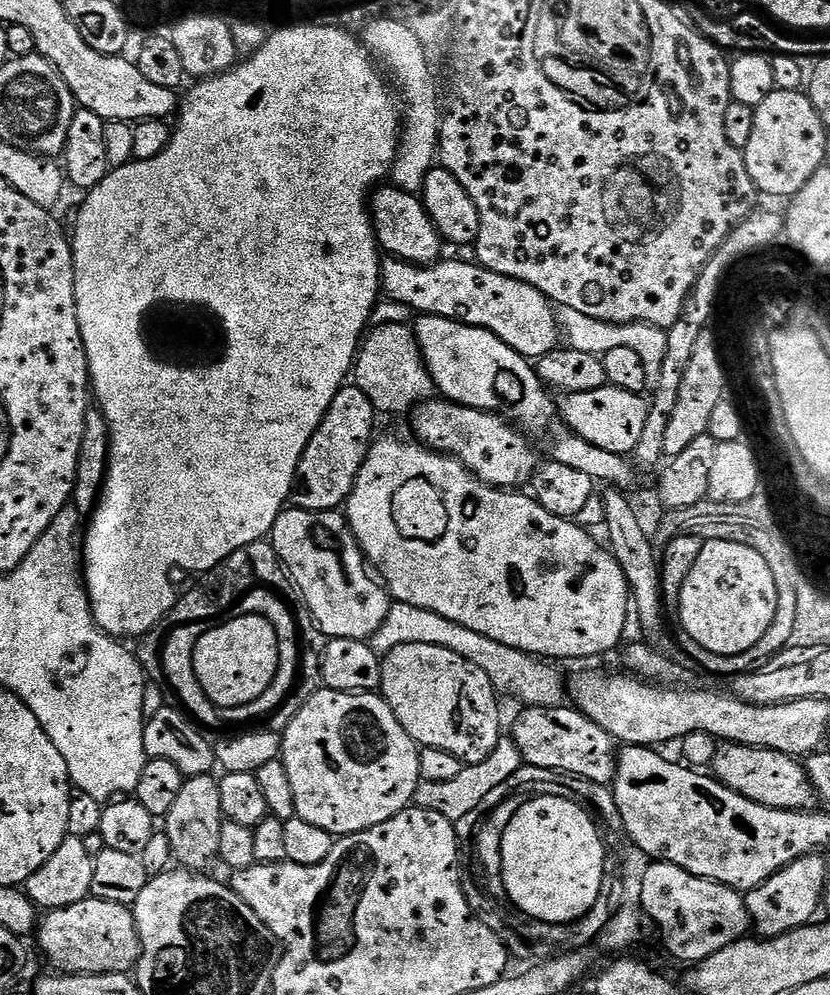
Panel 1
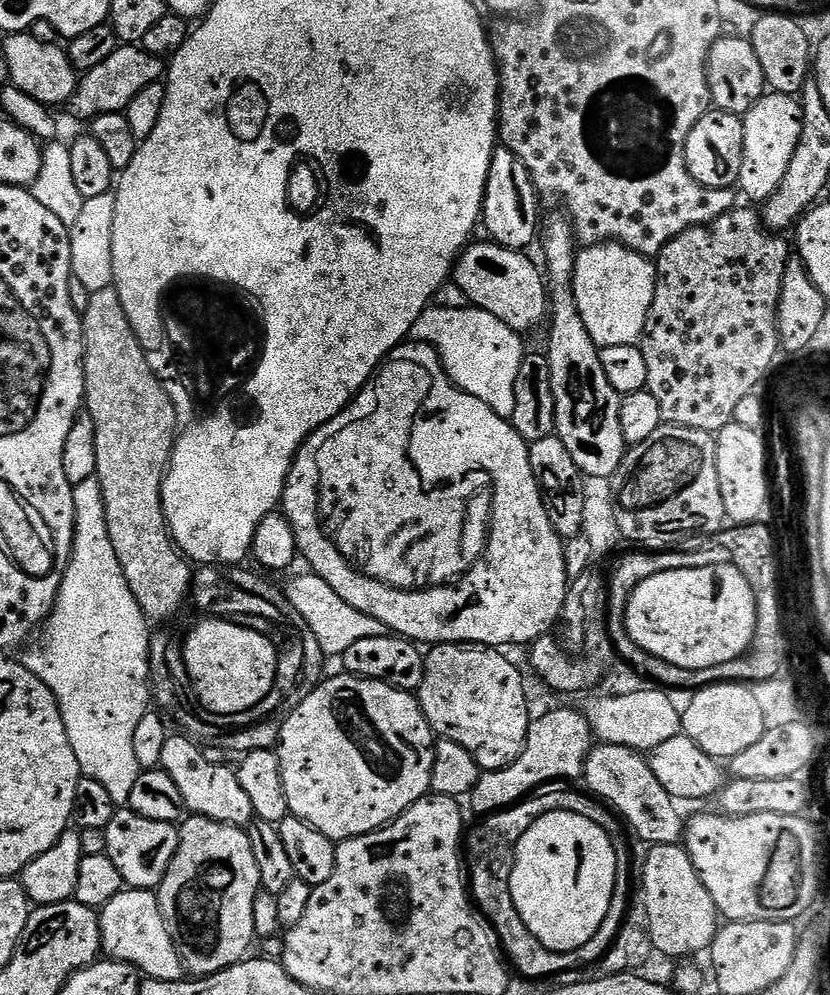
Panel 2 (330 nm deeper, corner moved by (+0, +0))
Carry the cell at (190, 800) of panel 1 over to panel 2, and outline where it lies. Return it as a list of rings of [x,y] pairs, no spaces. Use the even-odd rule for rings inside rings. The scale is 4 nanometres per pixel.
[[[189,815],[187,819],[179,825],[178,850],[160,884],[158,899],[185,973],[199,978],[213,976],[249,955],[248,947],[256,936],[254,902],[262,881],[243,827],[219,824],[205,816]]]

